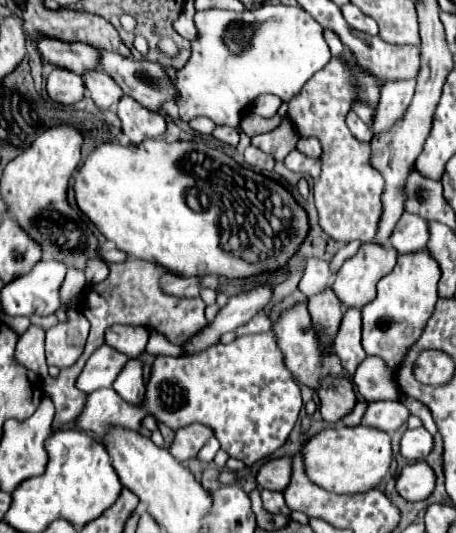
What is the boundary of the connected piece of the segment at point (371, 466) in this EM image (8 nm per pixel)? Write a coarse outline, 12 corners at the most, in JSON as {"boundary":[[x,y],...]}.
{"boundary":[[329,427],[303,445],[307,475],[339,495],[375,489],[391,435]]}

